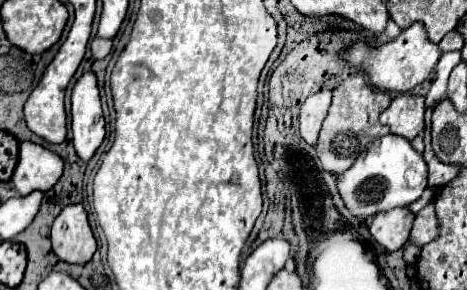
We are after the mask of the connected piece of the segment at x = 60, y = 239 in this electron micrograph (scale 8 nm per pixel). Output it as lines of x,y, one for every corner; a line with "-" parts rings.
70,204
56,216
52,224
52,250
60,260
70,264
86,264
96,252
96,238
92,236
86,210
82,204

